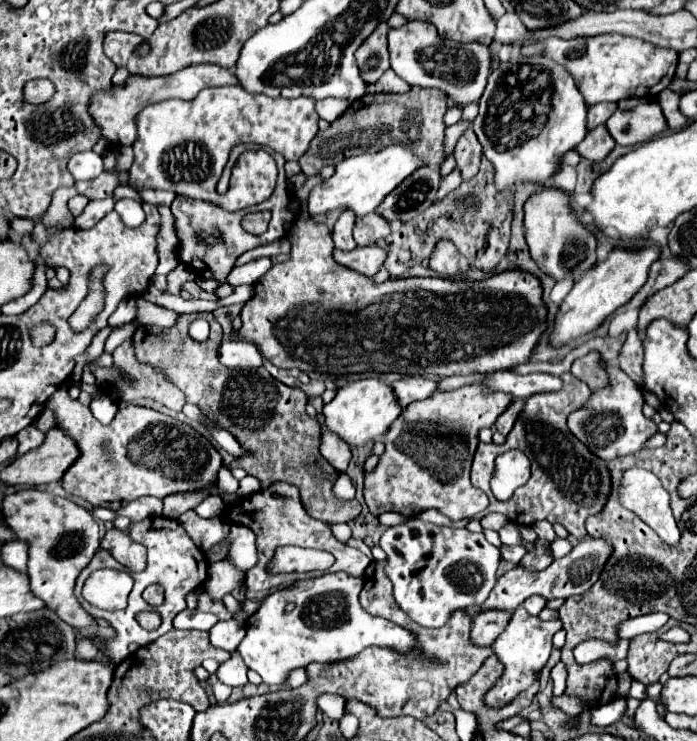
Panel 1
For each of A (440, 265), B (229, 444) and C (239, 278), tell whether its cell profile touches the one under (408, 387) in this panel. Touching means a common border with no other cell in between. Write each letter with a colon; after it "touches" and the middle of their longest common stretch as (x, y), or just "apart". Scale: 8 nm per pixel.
A: apart
B: apart
C: apart

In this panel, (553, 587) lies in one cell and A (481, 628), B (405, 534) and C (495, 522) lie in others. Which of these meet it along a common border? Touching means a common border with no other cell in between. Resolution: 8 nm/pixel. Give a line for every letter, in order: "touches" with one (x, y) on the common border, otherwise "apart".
A: touches (495, 609)
B: touches (489, 593)
C: apart

